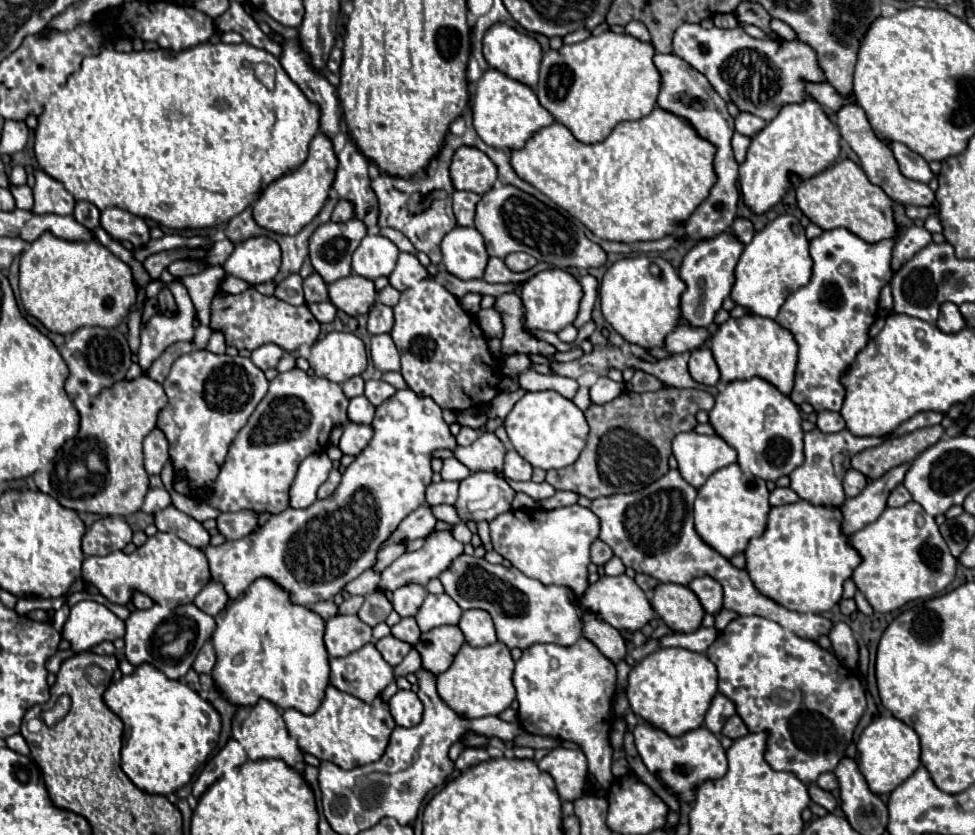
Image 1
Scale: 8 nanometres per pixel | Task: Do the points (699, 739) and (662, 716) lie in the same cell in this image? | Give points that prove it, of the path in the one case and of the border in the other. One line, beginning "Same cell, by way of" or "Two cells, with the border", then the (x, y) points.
Two cells, with the border (639, 718), (643, 718), (643, 720), (652, 724), (655, 728), (667, 732), (672, 737), (682, 736), (704, 725)

